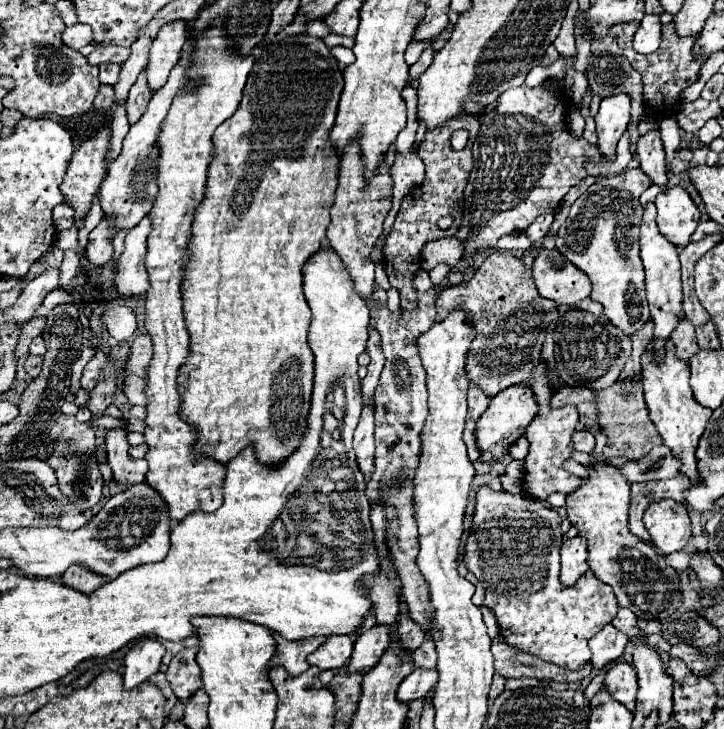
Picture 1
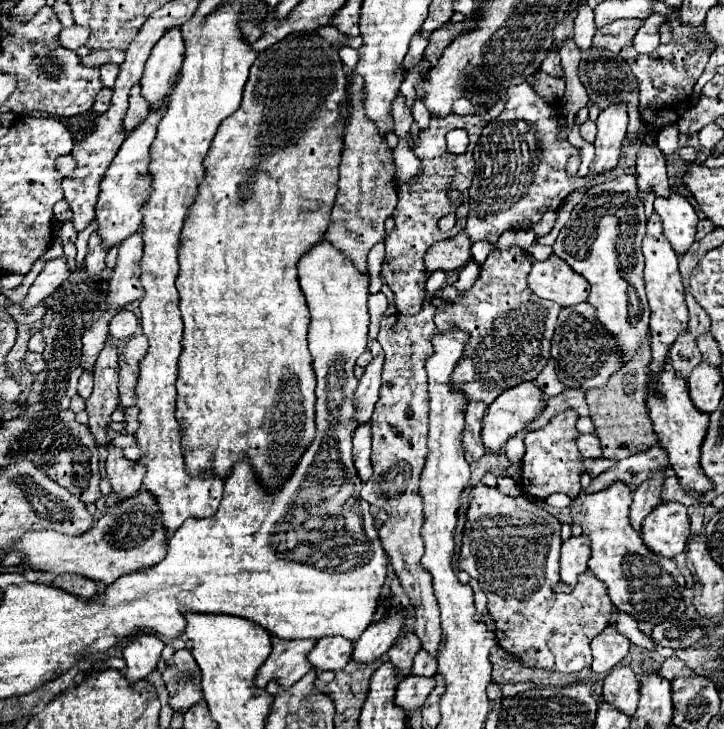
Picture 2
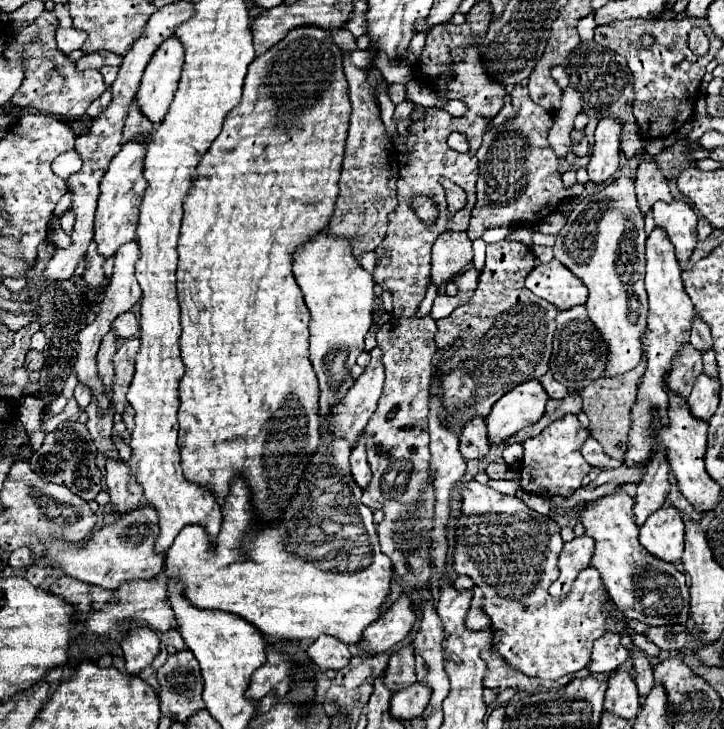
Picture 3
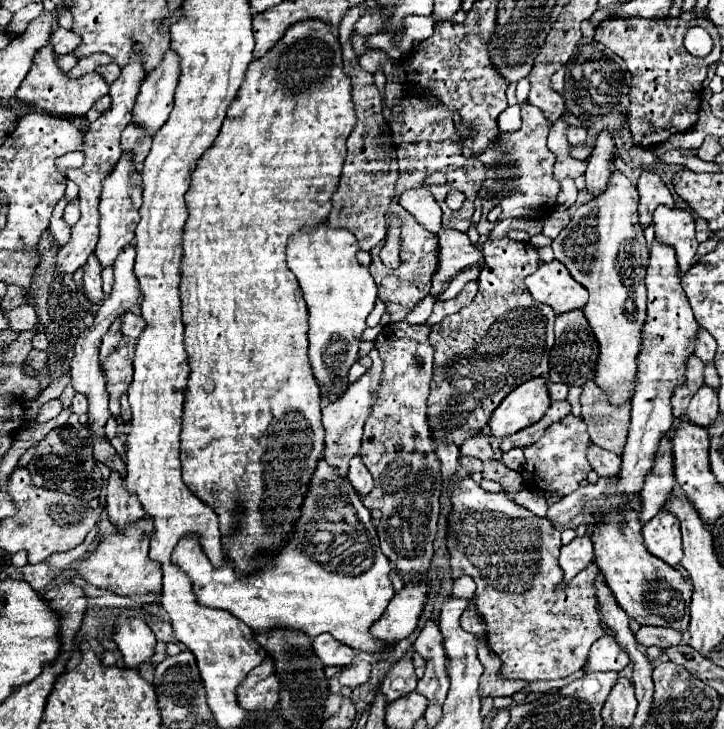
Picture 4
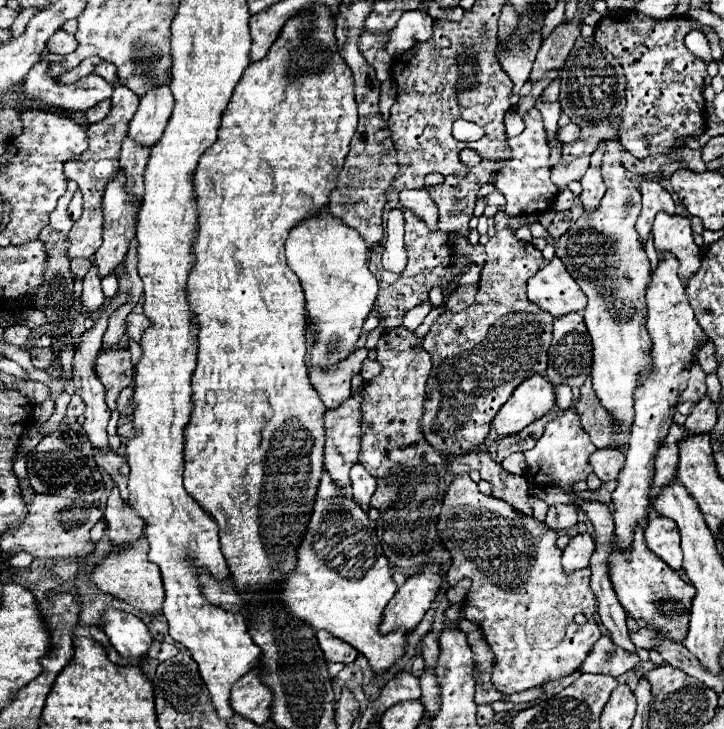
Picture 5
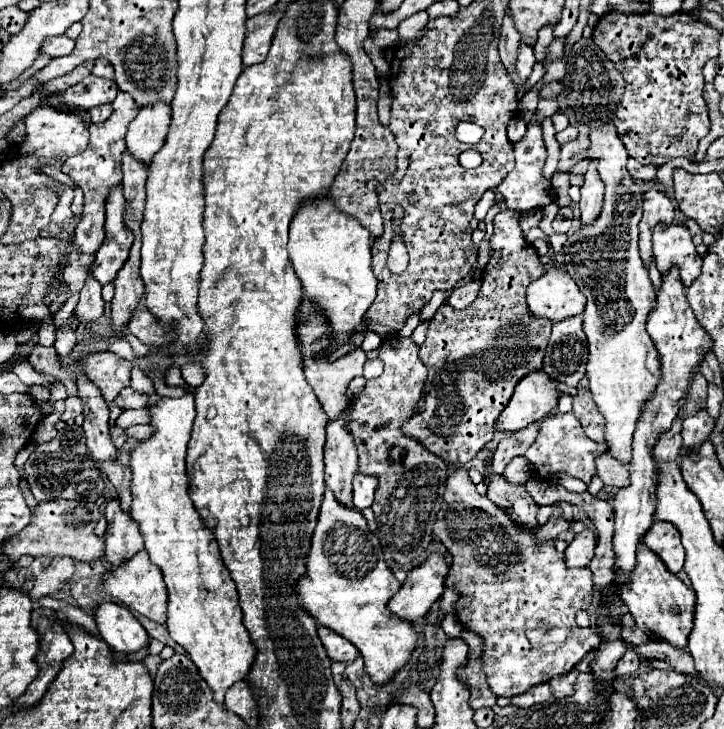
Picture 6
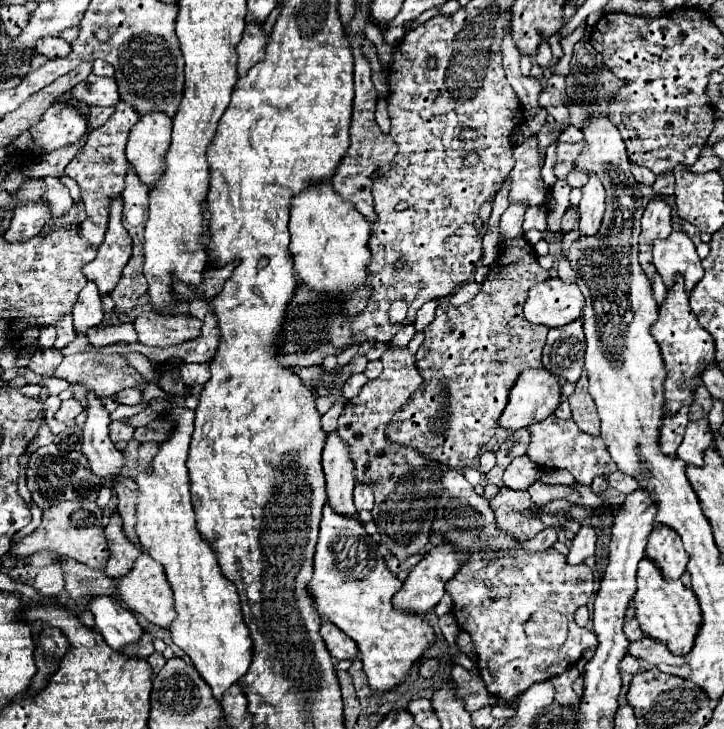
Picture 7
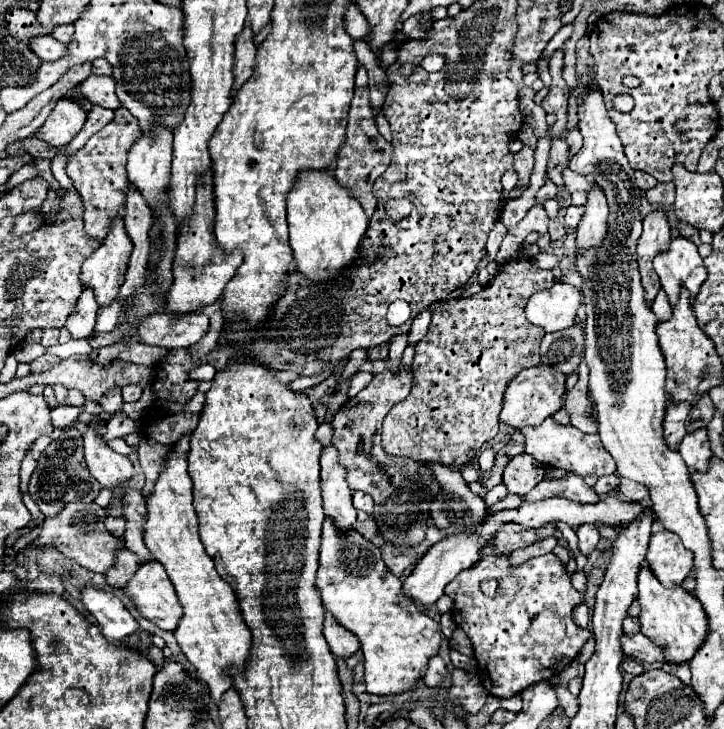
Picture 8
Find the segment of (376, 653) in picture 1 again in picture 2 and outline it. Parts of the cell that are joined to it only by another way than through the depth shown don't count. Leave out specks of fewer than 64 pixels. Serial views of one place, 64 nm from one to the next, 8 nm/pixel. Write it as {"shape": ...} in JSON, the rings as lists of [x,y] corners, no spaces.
{"shape":[[[390,612],[390,616],[382,618],[378,624],[372,624],[364,630],[364,634],[354,642],[352,658],[360,664],[370,664],[382,658],[396,642],[400,630],[404,626],[404,616],[398,612]]]}

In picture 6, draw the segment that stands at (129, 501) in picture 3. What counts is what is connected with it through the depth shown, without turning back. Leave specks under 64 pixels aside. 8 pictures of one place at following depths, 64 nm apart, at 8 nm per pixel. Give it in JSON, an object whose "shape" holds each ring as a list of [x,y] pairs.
{"shape":[[[118,498],[108,500],[104,516],[108,520],[108,528],[104,534],[106,560],[110,564],[122,564],[122,560],[128,560],[144,548],[142,534],[138,532],[138,526],[132,522],[132,516],[122,512]]]}

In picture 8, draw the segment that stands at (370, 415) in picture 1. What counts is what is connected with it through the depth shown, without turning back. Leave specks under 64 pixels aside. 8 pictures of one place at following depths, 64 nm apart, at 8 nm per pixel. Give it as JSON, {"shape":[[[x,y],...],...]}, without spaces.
{"shape":[[[354,492],[354,508],[356,508],[356,510],[364,510],[366,514],[372,514],[374,502],[372,502],[372,498],[366,496],[364,492]]]}

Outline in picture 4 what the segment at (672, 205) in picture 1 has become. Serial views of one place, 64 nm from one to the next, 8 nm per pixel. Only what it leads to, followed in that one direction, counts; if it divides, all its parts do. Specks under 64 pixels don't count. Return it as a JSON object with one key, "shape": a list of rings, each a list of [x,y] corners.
{"shape":[[[658,206],[654,210],[654,228],[658,240],[674,246],[680,272],[684,274],[694,264],[694,254],[698,248],[696,242],[696,222],[692,214],[684,208],[666,208]]]}

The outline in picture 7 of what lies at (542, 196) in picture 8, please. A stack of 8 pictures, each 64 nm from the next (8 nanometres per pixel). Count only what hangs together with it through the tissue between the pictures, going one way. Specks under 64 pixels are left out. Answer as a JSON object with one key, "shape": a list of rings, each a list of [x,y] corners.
{"shape":[[[556,140],[548,146],[546,150],[546,160],[544,160],[544,166],[542,166],[542,180],[544,180],[544,186],[550,191],[553,188],[554,182],[556,182],[556,176],[554,176],[554,166],[556,166]]]}

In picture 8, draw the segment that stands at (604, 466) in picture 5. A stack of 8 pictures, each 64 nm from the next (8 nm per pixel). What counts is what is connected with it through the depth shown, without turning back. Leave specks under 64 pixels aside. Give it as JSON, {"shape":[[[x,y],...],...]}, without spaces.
{"shape":[[[620,478],[618,490],[626,496],[626,500],[632,500],[632,502],[648,500],[648,490],[646,490],[644,484],[638,484],[638,482],[632,482],[632,480],[626,480],[626,478]]]}

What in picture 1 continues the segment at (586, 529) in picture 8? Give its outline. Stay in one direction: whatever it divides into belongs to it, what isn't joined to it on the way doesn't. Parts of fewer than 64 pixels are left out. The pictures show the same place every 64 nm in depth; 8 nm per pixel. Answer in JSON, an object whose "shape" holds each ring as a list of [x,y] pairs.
{"shape":[[[576,536],[570,540],[564,540],[562,544],[562,570],[560,570],[560,582],[564,586],[572,586],[586,570],[588,570],[588,550],[586,550],[586,538]]]}

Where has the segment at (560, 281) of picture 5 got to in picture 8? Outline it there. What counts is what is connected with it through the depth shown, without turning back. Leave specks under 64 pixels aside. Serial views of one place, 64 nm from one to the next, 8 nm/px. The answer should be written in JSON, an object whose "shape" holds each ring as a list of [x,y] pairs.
{"shape":[[[556,282],[552,288],[538,290],[530,296],[526,304],[526,318],[546,332],[558,332],[574,324],[580,304],[582,292],[578,288]]]}

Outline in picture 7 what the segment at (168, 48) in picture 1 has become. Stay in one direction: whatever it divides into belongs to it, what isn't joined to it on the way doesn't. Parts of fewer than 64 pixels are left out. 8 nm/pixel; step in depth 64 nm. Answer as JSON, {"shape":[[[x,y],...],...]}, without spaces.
{"shape":[[[148,112],[140,116],[128,136],[126,158],[150,188],[152,182],[164,172],[164,154],[170,146],[172,118],[164,112]]]}

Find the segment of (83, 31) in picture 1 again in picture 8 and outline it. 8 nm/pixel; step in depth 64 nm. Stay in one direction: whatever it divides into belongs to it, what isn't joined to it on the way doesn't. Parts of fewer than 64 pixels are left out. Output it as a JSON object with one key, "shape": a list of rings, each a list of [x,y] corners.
{"shape":[[[36,36],[34,40],[30,40],[30,48],[44,62],[58,60],[58,58],[62,58],[66,54],[66,44],[58,42],[52,36]]]}

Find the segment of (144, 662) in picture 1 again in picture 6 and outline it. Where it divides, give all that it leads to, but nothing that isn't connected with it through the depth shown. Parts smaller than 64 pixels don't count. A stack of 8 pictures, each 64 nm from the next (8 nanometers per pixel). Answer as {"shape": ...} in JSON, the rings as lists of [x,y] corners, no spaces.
{"shape":[[[102,602],[98,606],[96,624],[102,638],[120,654],[134,654],[150,642],[148,632],[136,616],[116,602]]]}

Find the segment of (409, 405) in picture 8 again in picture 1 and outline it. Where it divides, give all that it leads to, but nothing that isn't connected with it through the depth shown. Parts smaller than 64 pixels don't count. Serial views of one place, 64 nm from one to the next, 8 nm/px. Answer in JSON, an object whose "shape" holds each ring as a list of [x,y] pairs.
{"shape":[[[508,252],[488,254],[474,272],[472,280],[444,288],[436,300],[436,308],[436,320],[442,320],[452,308],[462,308],[468,312],[476,328],[476,340],[470,344],[466,372],[468,378],[478,382],[490,398],[502,388],[526,382],[530,378],[530,370],[534,366],[524,364],[540,362],[544,330],[558,318],[556,304],[538,296],[530,268]]]}

